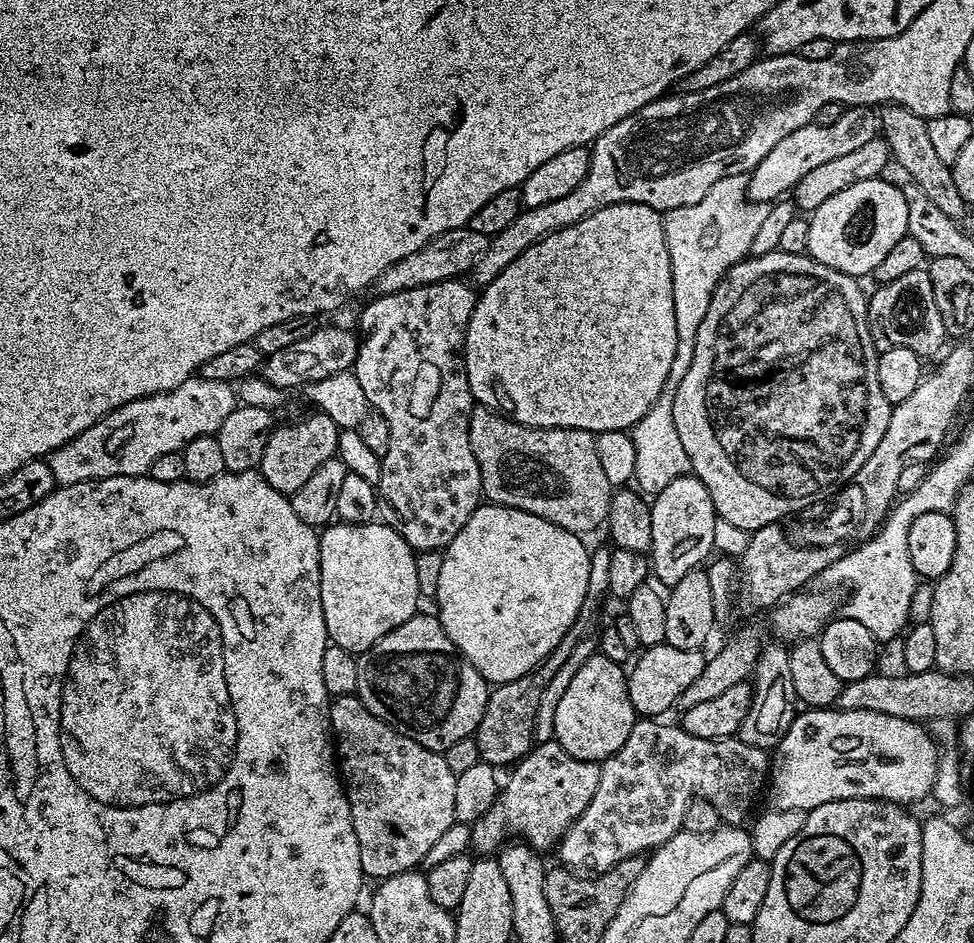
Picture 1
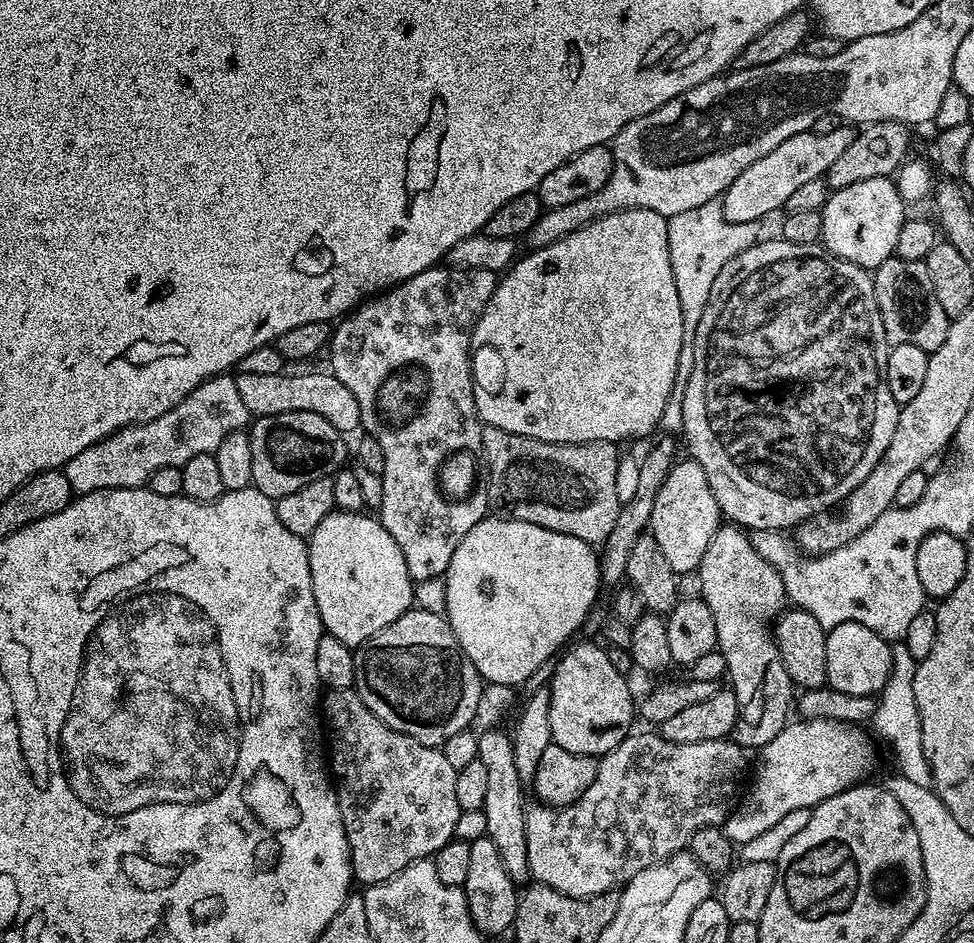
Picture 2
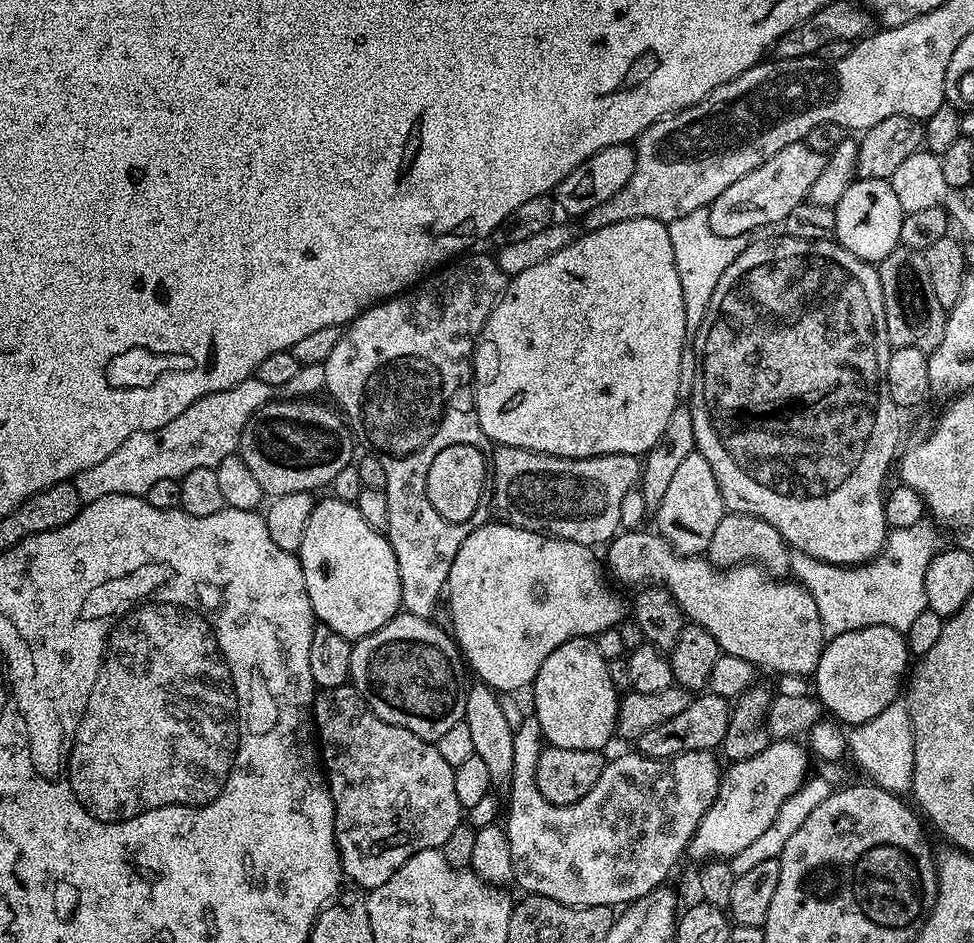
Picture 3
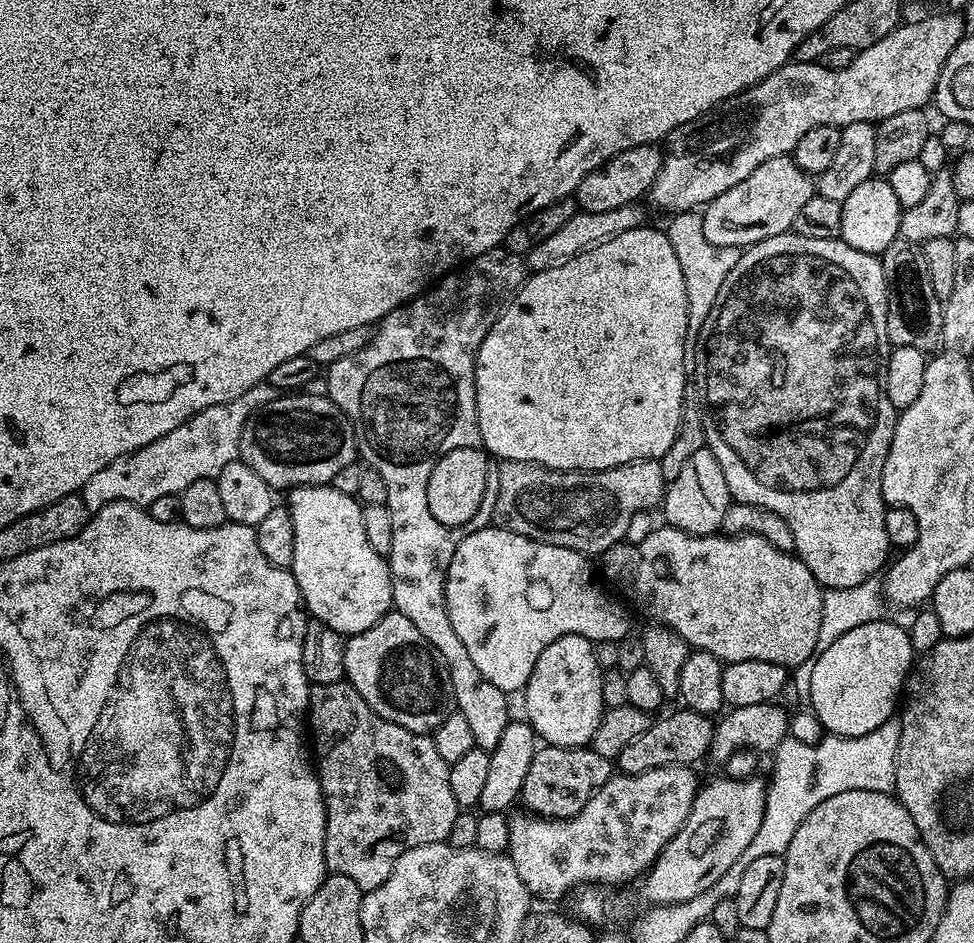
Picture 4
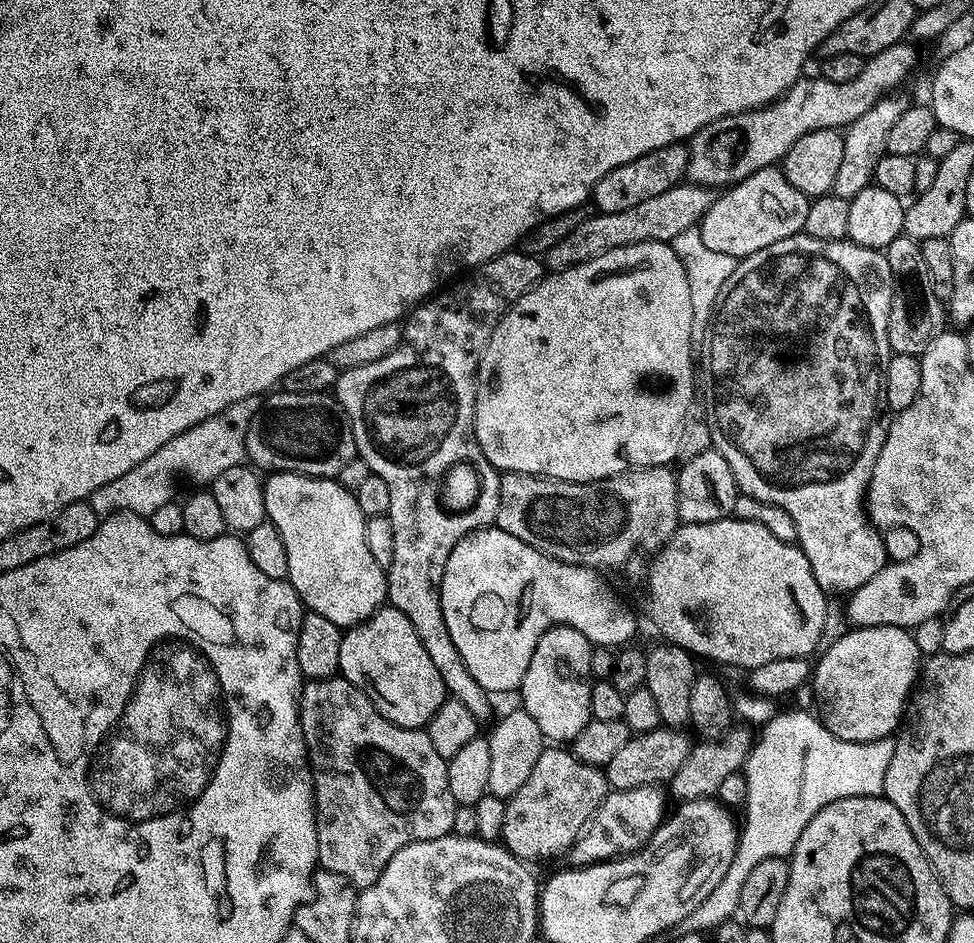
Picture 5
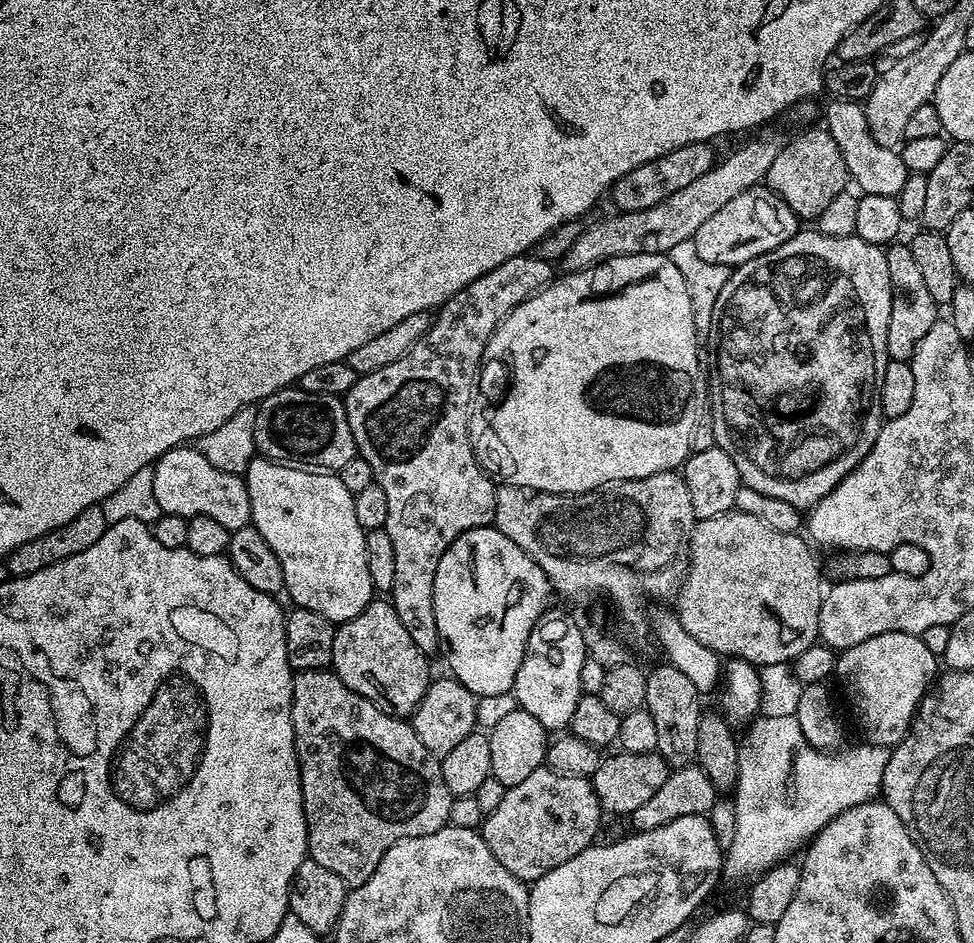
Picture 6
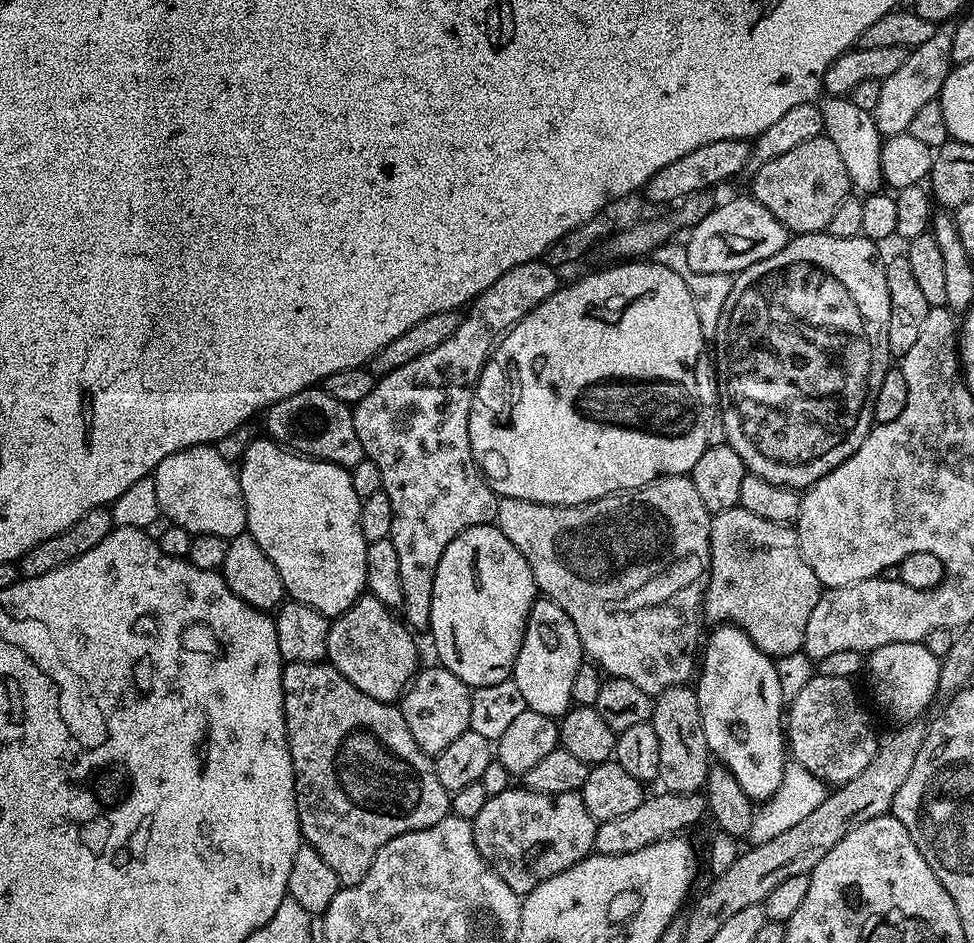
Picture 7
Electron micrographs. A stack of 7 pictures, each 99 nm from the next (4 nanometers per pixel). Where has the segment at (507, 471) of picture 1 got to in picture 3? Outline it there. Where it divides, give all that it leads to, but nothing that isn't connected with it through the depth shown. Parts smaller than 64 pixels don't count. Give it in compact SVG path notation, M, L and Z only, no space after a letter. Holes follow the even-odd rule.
M501 444L490 452L490 483L492 507L497 521L513 524L531 532L543 532L545 536L557 536L589 546L607 545L621 531L622 498L639 485L642 464L635 456L606 454L594 458L558 458L534 450Z

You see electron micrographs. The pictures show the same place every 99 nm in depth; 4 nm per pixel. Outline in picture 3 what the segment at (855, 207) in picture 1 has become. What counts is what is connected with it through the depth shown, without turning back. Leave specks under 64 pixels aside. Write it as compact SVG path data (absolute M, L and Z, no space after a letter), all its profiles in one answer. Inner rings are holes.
M855 179L836 203L835 239L850 254L869 262L885 260L900 244L900 231L906 213L899 205L891 183L887 180Z

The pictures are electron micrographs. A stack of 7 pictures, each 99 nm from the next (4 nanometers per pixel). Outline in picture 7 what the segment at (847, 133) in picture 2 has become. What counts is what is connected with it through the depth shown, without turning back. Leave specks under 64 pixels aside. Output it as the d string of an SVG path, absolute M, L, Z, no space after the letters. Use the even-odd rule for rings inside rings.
M751 195L736 196L733 200L728 200L725 204L717 203L711 212L701 215L695 224L691 225L692 232L686 239L684 249L686 258L690 261L693 270L698 270L698 274L735 274L754 266L754 262L762 262L762 258L770 258L770 254L778 254L782 246L786 246L790 239L788 229L766 210L758 201L753 200Z

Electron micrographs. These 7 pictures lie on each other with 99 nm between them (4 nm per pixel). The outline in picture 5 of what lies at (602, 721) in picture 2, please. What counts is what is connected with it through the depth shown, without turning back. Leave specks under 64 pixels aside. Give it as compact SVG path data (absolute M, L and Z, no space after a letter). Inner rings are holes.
M558 624L546 630L534 646L530 666L526 666L526 678L518 689L519 703L524 711L538 722L545 741L570 742L588 725L590 714L590 690L594 677L590 670L590 654L594 645L581 632L569 624Z

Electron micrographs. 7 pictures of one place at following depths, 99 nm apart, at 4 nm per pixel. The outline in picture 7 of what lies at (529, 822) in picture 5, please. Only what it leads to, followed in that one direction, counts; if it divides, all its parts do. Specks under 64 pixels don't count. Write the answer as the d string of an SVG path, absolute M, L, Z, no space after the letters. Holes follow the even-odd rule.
M510 786L502 794L489 796L486 806L470 823L478 854L521 898L546 878L554 878L583 860L596 846L598 822L586 810L580 792L542 794Z

